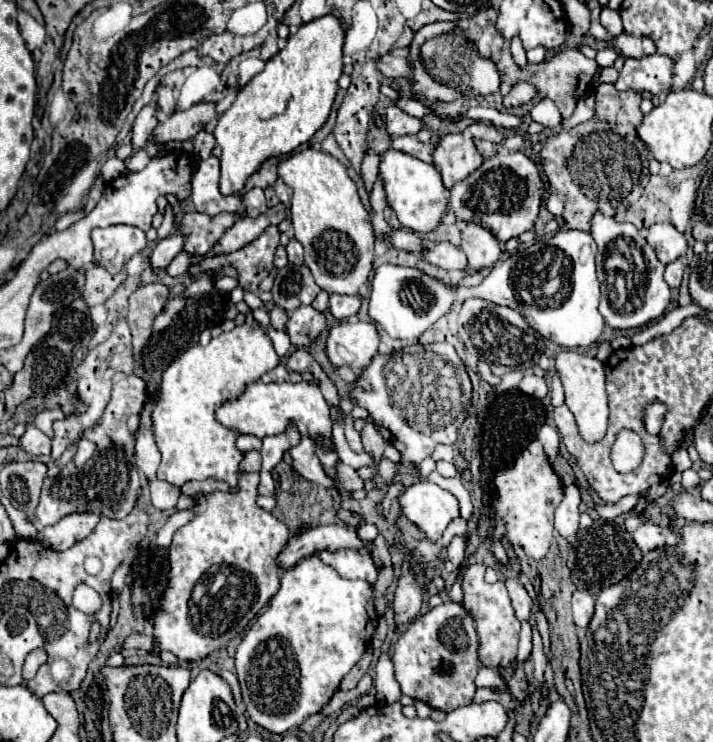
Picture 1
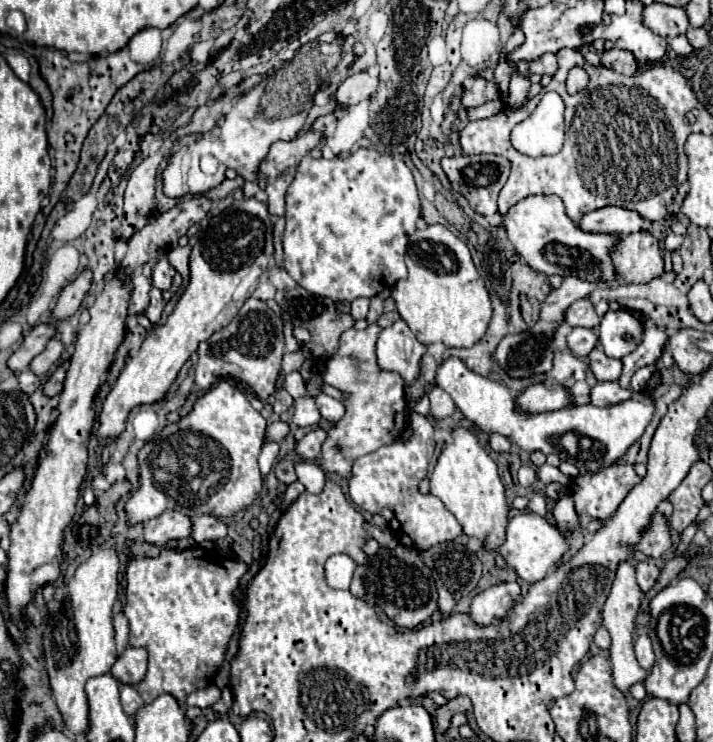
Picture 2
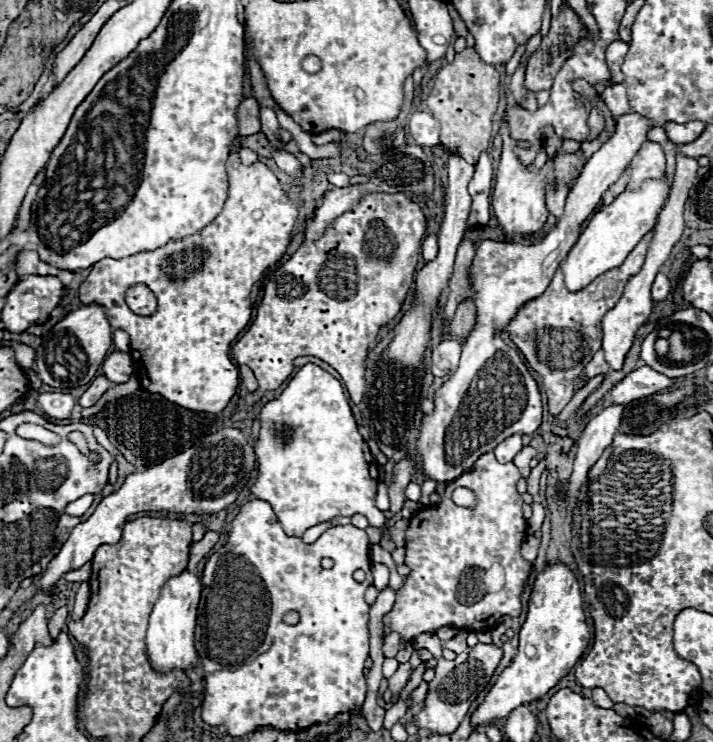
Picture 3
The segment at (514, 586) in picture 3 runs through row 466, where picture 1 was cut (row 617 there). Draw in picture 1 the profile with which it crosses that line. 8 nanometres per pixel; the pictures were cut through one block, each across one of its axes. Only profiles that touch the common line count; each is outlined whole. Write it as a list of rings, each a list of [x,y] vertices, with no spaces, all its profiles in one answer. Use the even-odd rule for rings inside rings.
[[[472,564],[462,574],[462,590],[464,600],[462,606],[474,616],[476,632],[480,638],[480,660],[488,668],[500,668],[512,664],[516,658],[516,646],[518,646],[518,634],[520,634],[520,620],[514,614],[514,608],[510,604],[510,596],[506,592],[506,586],[502,580],[488,584],[484,580],[484,564]]]

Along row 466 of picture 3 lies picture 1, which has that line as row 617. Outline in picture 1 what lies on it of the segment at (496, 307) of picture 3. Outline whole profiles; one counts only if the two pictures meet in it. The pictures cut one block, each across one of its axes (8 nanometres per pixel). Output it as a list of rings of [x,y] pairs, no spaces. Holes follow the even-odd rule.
[[[444,602],[428,610],[424,616],[418,616],[394,644],[394,676],[402,694],[422,700],[428,706],[444,712],[470,704],[476,692],[474,678],[480,664],[478,646],[474,620],[462,604]],[[444,664],[450,664],[450,670],[442,670]]]

